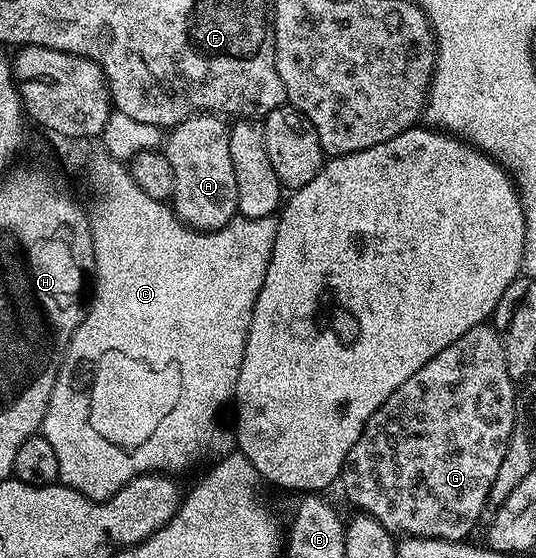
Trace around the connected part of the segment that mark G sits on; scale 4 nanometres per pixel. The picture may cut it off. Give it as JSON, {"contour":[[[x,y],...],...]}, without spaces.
{"contour":[[[481,325],[462,333],[462,337],[458,337],[458,341],[454,341],[454,345],[446,345],[446,349],[442,349],[442,353],[438,353],[438,357],[430,357],[430,361],[426,361],[426,365],[422,365],[422,369],[418,369],[418,373],[414,373],[414,377],[410,377],[410,381],[406,381],[406,385],[399,387],[372,414],[370,421],[362,429],[358,441],[354,441],[354,449],[350,449],[350,453],[346,453],[344,467],[340,470],[338,483],[339,486],[344,486],[345,497],[356,506],[356,509],[363,514],[374,516],[384,527],[391,528],[392,523],[400,523],[405,536],[426,535],[453,541],[467,536],[464,534],[467,533],[468,527],[474,526],[479,521],[480,514],[488,507],[490,485],[494,482],[494,476],[498,474],[499,467],[502,466],[502,456],[506,454],[506,445],[512,436],[513,427],[518,423],[518,419],[516,419],[516,387],[517,384],[506,369],[502,341],[495,326]]]}

